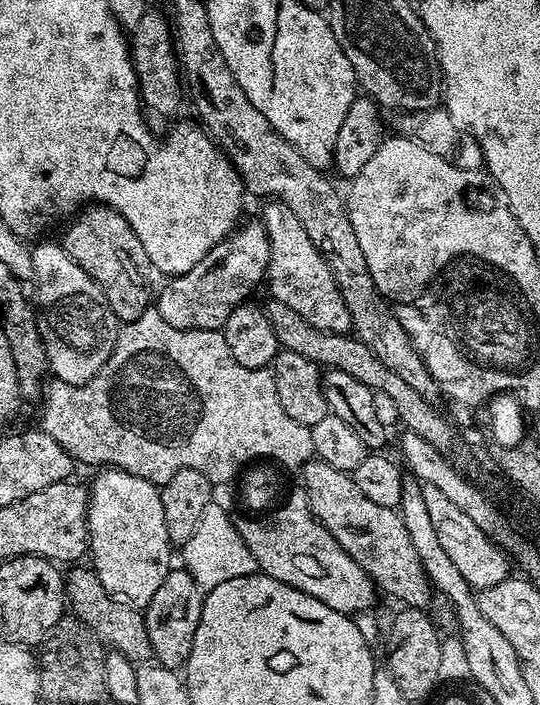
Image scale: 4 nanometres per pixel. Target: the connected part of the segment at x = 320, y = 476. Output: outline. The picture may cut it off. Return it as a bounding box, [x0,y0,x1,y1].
[302,458,434,608]

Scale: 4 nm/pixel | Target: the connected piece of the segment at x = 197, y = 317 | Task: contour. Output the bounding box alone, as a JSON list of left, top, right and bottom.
[154,219,270,330]

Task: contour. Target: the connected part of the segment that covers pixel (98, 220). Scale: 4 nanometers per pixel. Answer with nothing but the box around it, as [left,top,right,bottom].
[62,204,154,322]

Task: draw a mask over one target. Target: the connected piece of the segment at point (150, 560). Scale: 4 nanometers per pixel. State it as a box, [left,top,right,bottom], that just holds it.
[88,467,174,609]

